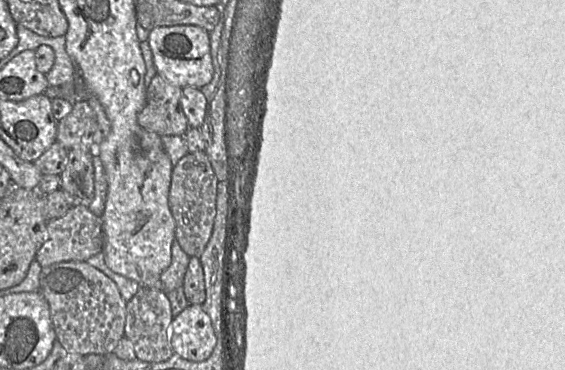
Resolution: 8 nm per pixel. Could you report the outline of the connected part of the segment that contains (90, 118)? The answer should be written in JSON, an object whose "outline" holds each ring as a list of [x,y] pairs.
{"outline":[[[76,100],[71,112],[58,122],[56,140],[68,150],[81,148],[92,153],[97,120],[86,100]]]}

